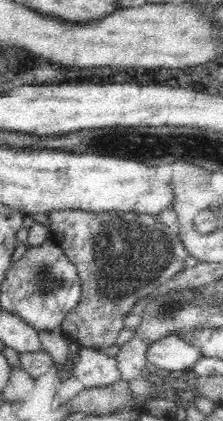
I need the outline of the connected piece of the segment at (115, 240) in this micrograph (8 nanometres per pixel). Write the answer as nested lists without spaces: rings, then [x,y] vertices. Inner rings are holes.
[[[54,210],[47,214],[51,238],[76,267],[81,281],[79,302],[58,327],[79,347],[105,351],[115,344],[131,306],[184,270],[188,254],[176,229],[166,227],[156,215],[129,214],[84,210]]]

